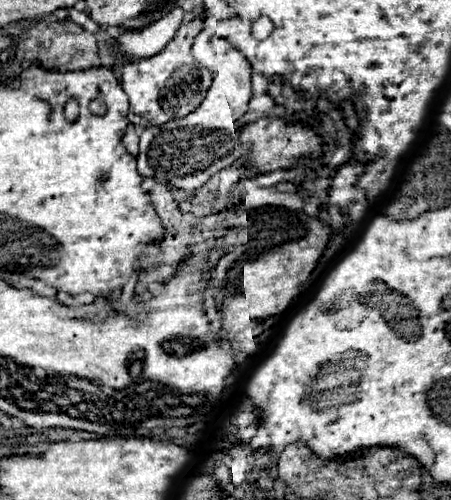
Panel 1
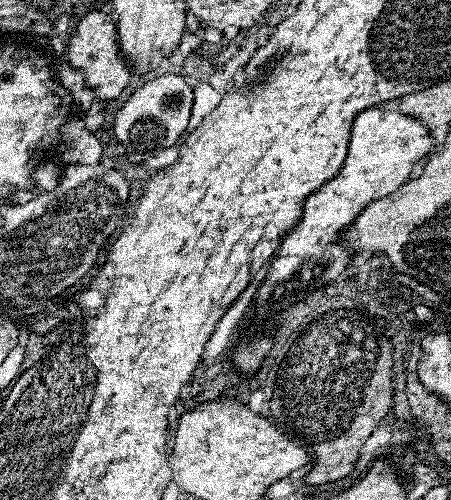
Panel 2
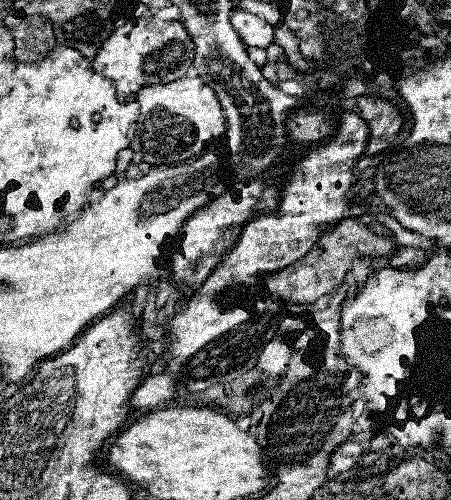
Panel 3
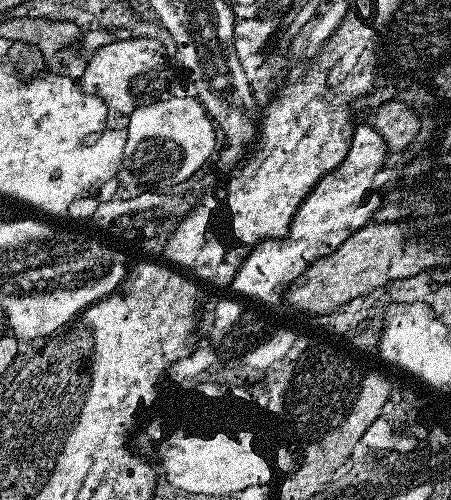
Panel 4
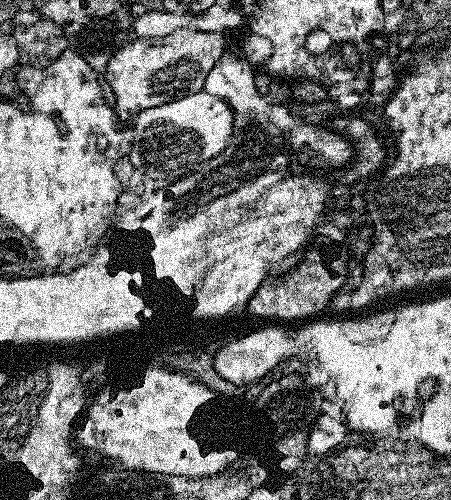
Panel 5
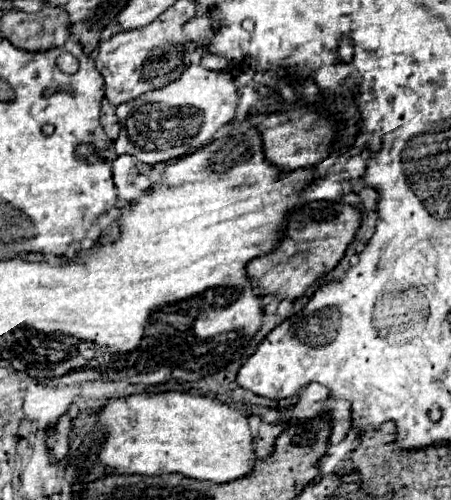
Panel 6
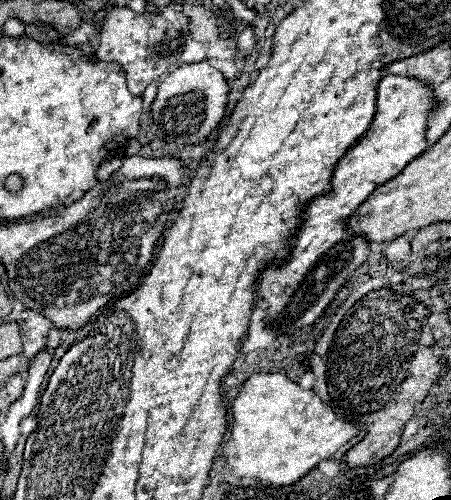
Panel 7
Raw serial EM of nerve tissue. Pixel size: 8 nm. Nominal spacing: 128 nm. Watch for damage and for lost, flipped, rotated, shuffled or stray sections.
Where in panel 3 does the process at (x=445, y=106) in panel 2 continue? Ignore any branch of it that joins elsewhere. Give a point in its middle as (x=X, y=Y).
(x=385, y=122)

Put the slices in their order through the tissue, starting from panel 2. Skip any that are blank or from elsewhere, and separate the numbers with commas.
2, 7, 4, 3, 5, 6, 1

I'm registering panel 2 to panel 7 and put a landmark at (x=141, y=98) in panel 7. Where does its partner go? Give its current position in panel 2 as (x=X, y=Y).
(x=112, y=106)

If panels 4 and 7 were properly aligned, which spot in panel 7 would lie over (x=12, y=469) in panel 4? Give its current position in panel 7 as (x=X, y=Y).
(x=54, y=477)

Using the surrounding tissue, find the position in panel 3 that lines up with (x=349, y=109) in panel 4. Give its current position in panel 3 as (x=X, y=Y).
(x=354, y=98)

